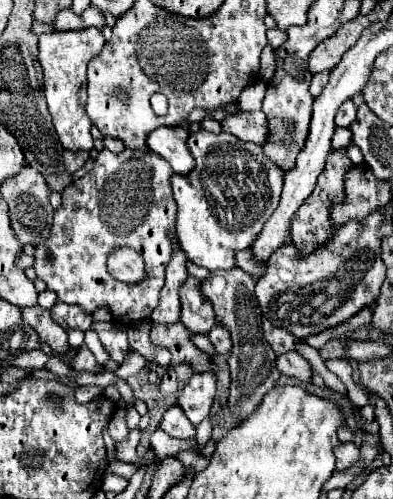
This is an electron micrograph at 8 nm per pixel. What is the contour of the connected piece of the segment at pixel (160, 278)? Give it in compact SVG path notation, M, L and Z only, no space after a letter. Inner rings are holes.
M104 148L98 152L98 156L94 160L94 168L64 190L64 202L54 212L54 222L50 228L46 248L34 246L36 276L46 282L48 290L56 292L60 302L76 304L76 306L84 308L88 314L92 314L96 308L108 308L114 314L114 320L118 324L122 324L124 328L130 328L130 326L138 324L140 320L150 318L150 314L154 312L154 308L158 304L158 292L164 284L164 268L170 262L170 258L174 254L174 244L176 244L170 238L170 230L176 226L176 202L174 202L172 190L170 190L172 174L174 174L174 170L168 166L168 162L160 154L154 154L154 150L124 148L124 152L114 154L108 148ZM124 246L132 248L144 256L148 278L140 284L118 282L106 270L108 256L114 250L124 248ZM46 250L50 250L54 256L52 264L48 264L44 258Z

